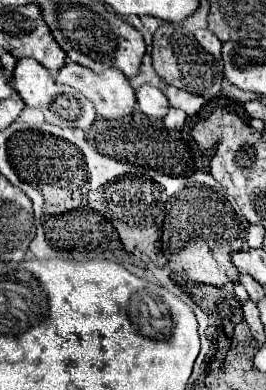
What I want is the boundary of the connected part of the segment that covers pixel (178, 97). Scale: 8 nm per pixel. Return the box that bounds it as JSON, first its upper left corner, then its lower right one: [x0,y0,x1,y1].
[166,85,204,117]

